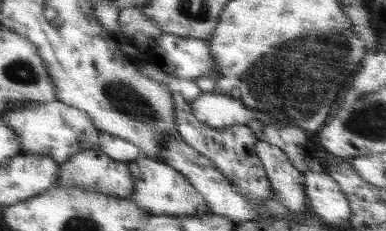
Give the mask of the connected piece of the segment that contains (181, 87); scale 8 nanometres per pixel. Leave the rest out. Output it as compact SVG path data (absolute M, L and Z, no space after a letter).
M139 64L139 68L149 78L155 78L157 82L169 86L171 96L173 96L173 104L175 104L175 128L177 128L181 139L194 150L209 158L215 164L215 168L223 172L229 180L233 180L243 196L247 196L252 201L266 201L267 196L271 196L271 186L265 168L257 155L257 149L255 149L257 138L253 137L251 128L247 127L247 124L233 124L215 128L197 120L191 107L193 101L201 95L201 88L197 86L195 80L172 77L160 68L160 64Z

